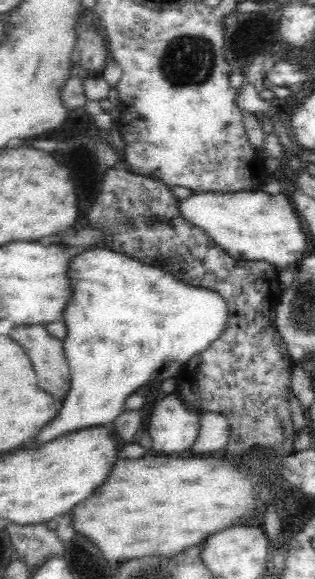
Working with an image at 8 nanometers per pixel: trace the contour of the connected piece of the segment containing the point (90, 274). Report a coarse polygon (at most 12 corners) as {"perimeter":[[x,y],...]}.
{"perimeter":[[104,245],[67,264],[70,386],[23,448],[114,422],[227,328]]}

